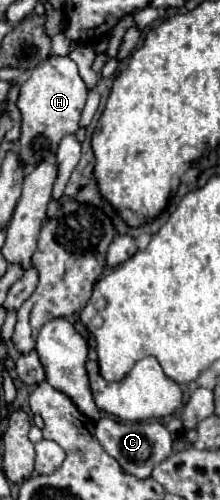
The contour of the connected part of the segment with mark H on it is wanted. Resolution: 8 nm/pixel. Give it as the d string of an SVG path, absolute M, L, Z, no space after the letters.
M50 54L44 64L32 70L30 78L20 88L18 108L22 112L22 136L16 144L18 156L26 168L36 166L40 160L56 162L56 148L66 134L80 128L80 116L86 104L88 88L78 74L78 66L70 56Z

